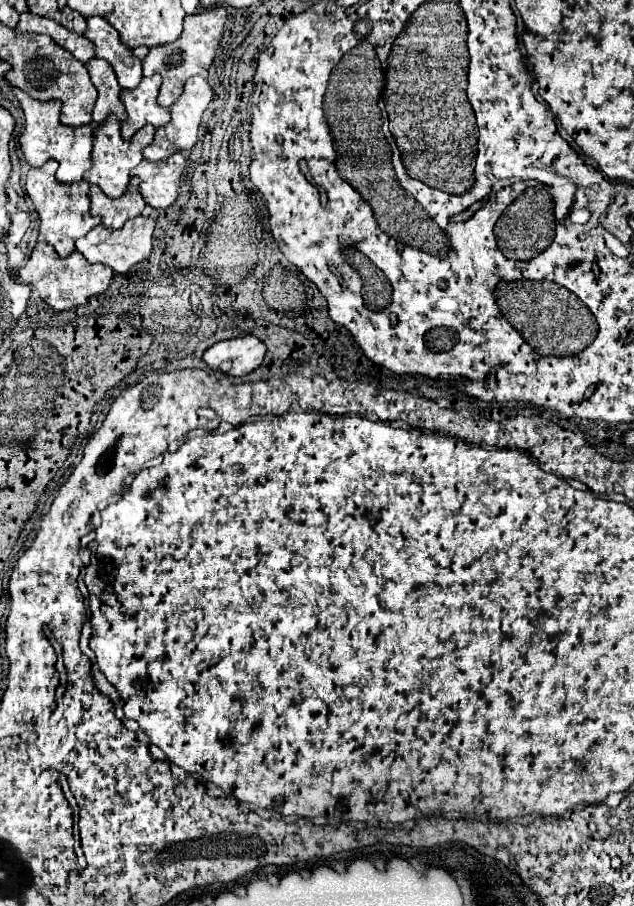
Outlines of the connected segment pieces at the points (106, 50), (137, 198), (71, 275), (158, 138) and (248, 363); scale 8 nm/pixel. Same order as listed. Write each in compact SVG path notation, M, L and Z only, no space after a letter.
M88 17L86 23L84 37L96 45L96 57L106 59L114 67L122 89L136 87L142 81L142 61L120 41L120 35L108 21L102 17Z
M90 187L90 213L98 215L108 229L120 229L128 219L142 213L146 201L136 187L130 187L122 197L112 199L102 189Z
M38 241L28 263L18 269L18 277L22 283L34 287L50 307L54 307L58 311L68 311L76 305L86 303L88 297L104 293L108 289L114 273L112 273L112 269L108 269L108 265L88 263L84 259L84 255L78 251L74 251L70 257L60 257L52 249L52 245Z
M196 75L196 77L190 77L184 85L184 93L178 97L178 101L170 107L170 113L172 113L172 119L168 125L156 129L154 133L154 141L144 147L144 159L150 159L150 161L160 161L160 159L166 159L170 157L172 153L176 151L184 151L184 149L192 149L196 139L198 139L198 127L200 127L200 119L202 119L202 113L206 111L206 107L210 105L214 93L212 93L212 87L210 83Z
M246 335L214 343L208 351L204 351L202 361L214 371L242 377L262 363L264 353L264 343L258 337Z

